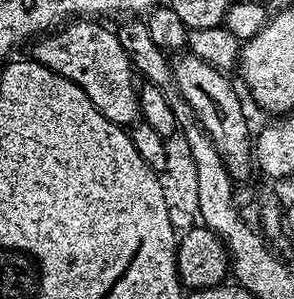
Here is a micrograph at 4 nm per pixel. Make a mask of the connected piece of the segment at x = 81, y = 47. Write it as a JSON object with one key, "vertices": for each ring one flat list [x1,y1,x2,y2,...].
{"vertices":[[92,18,73,19,59,30,41,35,31,45,30,56,42,66,78,85,107,120,121,126,131,126,137,123,140,114,138,83,132,59,126,50,122,50,122,42,118,42,115,31,111,27,103,28,100,24,103,23]]}

